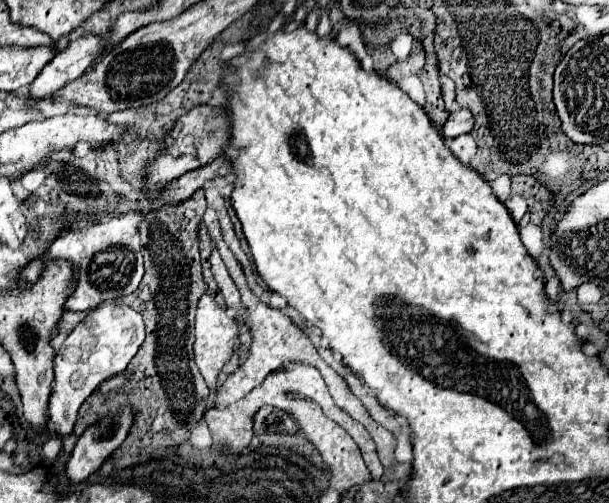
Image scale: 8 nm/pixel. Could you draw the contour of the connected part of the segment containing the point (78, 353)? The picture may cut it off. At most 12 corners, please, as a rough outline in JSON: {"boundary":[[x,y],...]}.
{"boundary":[[103,302],[55,356],[49,416],[71,434],[83,400],[123,372],[143,316]]}

